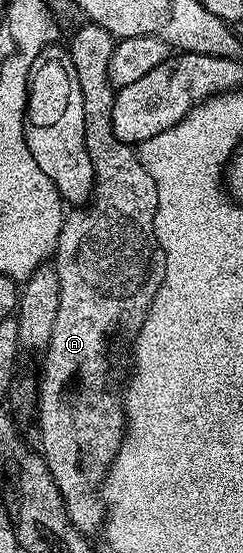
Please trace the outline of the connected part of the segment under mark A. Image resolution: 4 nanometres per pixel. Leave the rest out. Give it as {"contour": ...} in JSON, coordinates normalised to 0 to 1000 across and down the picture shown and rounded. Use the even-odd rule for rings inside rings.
{"contour":[[[354,38],[342,43],[280,76],[280,90],[296,118],[313,121],[313,146],[329,146],[329,175],[346,175],[346,255],[362,284],[379,284],[387,351],[350,378],[292,380],[305,383],[259,394],[239,443],[222,448],[214,479],[247,501],[247,552],[230,557],[214,609],[169,644],[173,687],[148,693],[148,745],[156,787],[173,792],[165,821],[255,895],[272,933],[300,953],[403,957],[428,944],[420,897],[407,893],[420,870],[519,787],[510,722],[490,709],[486,714],[469,709],[469,693],[453,687],[453,678],[469,685],[498,678],[506,684],[502,649],[486,642],[453,649],[436,611],[535,617],[564,606],[667,514],[675,456],[634,425],[634,382],[650,374],[642,327],[626,327],[609,306],[593,306],[564,271],[539,260],[481,253],[461,233],[453,213],[477,163],[449,150],[444,110],[477,72],[391,42]]]}

